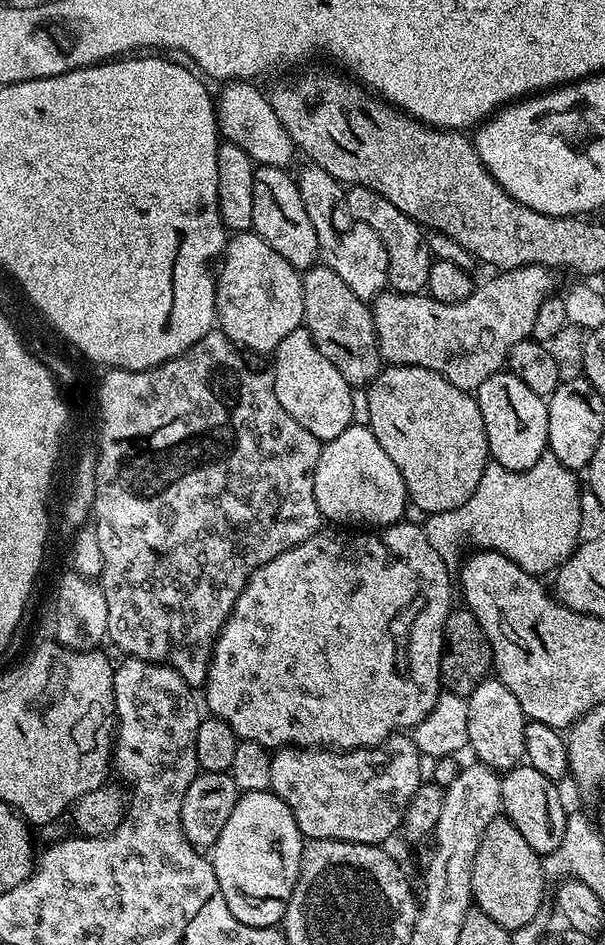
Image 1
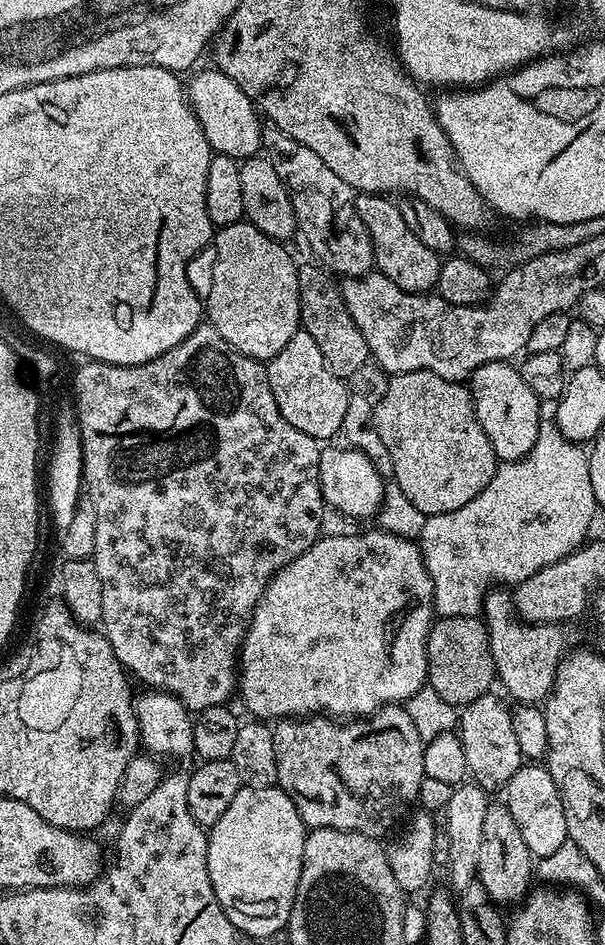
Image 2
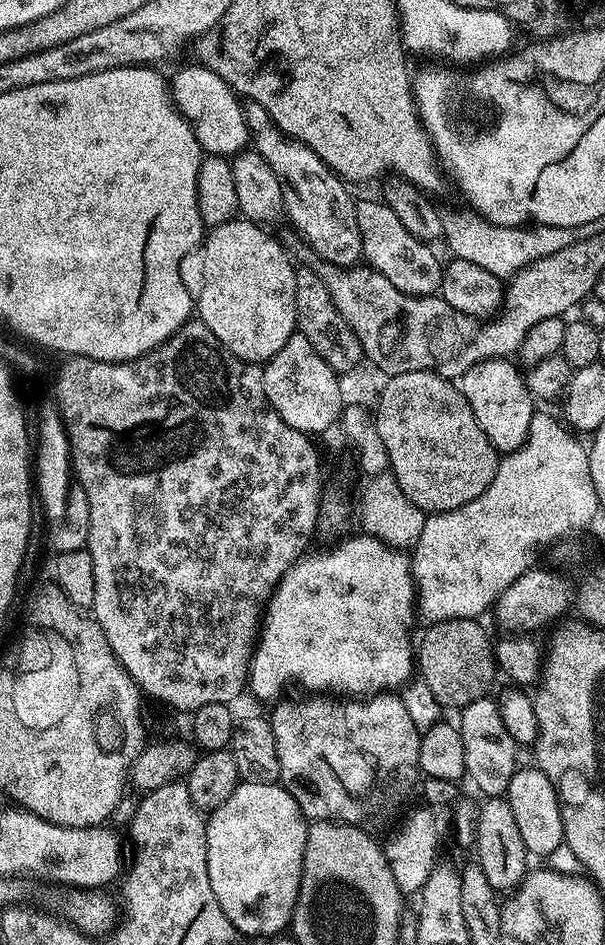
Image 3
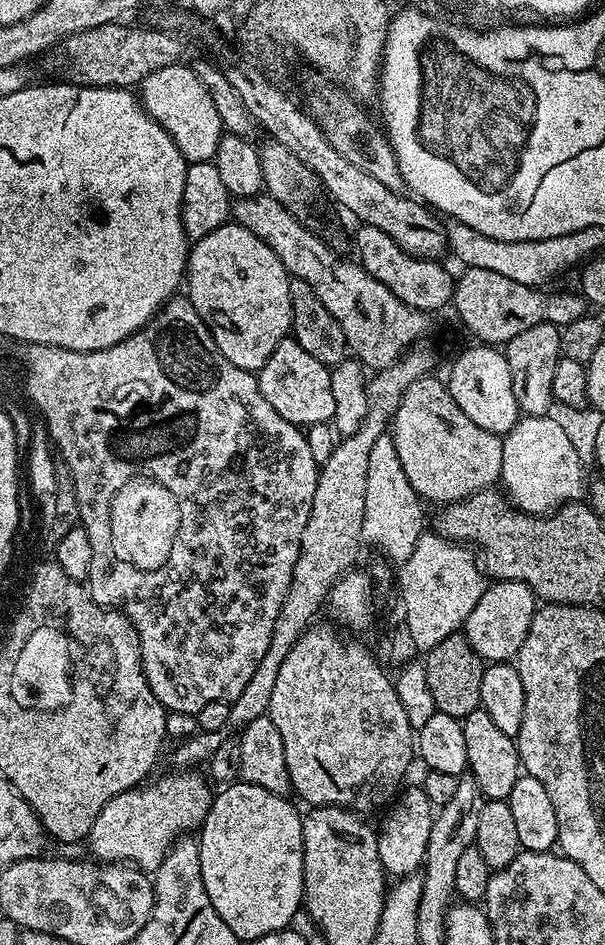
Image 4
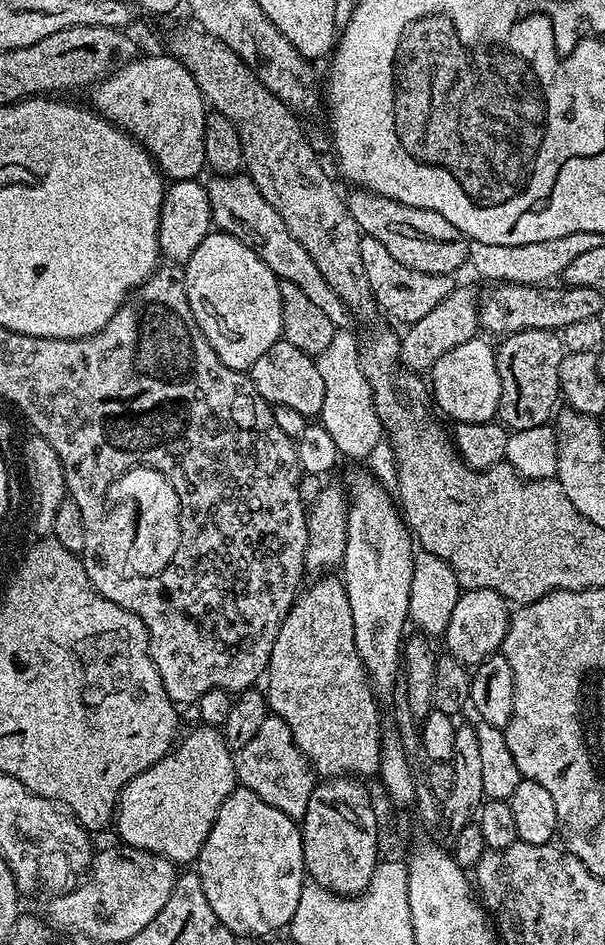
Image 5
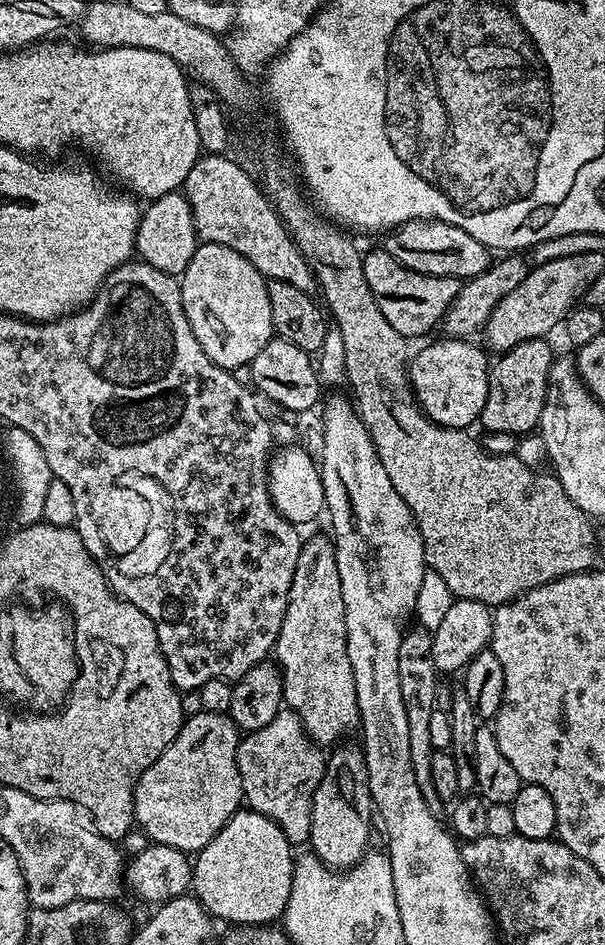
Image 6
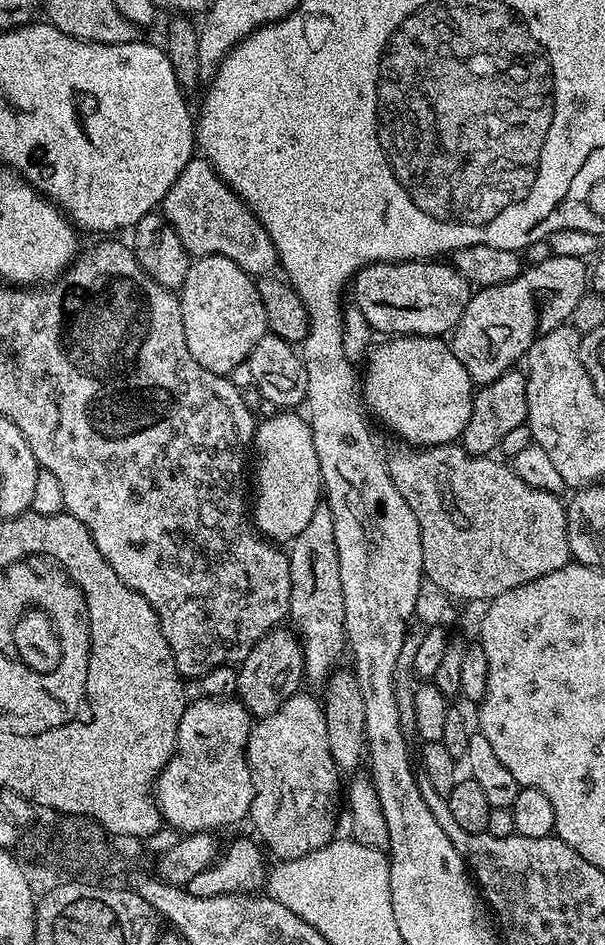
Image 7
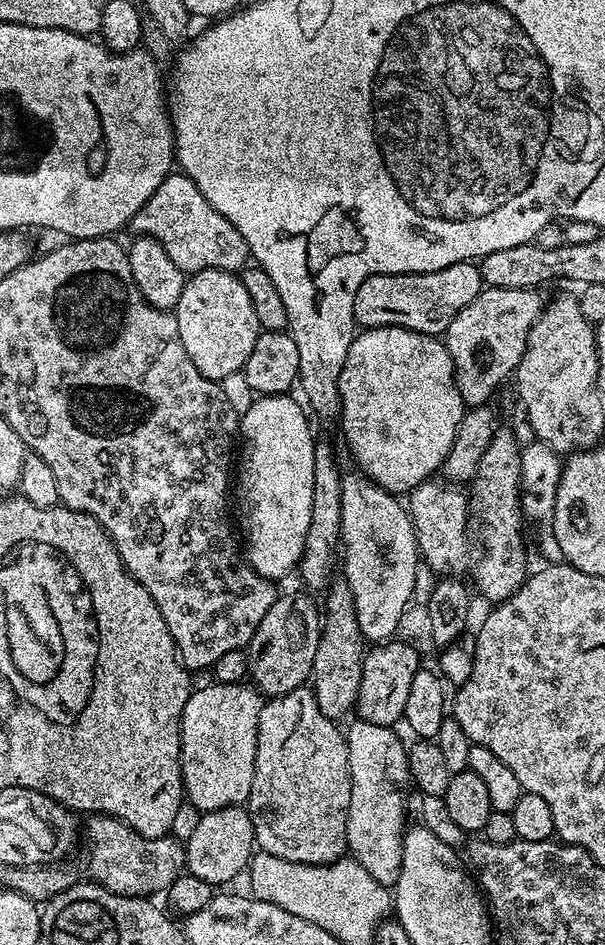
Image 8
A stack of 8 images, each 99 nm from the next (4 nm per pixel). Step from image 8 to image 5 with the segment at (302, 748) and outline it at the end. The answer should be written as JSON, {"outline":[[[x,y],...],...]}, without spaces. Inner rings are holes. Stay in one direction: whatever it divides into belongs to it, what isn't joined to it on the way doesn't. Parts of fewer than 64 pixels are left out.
{"outline":[[[269,714],[266,722],[262,722],[262,726],[258,729],[258,734],[254,734],[254,738],[250,738],[250,742],[246,742],[246,746],[242,746],[242,750],[235,753],[234,759],[236,778],[243,787],[258,794],[258,798],[274,806],[274,810],[282,810],[282,814],[286,814],[292,820],[297,822],[303,820],[314,787],[314,773],[311,764],[300,753],[300,747],[294,742],[294,734],[290,734],[290,726],[286,726],[282,718]]]}

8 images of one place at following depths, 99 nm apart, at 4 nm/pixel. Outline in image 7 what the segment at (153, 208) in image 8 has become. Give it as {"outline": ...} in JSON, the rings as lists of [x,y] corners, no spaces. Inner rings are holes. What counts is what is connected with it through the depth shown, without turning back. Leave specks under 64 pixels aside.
{"outline":[[[193,158],[178,174],[174,186],[166,194],[162,214],[174,226],[174,234],[182,238],[182,246],[189,257],[221,256],[230,258],[246,274],[259,278],[275,273],[278,268],[274,242],[258,222],[258,218],[244,205],[232,187],[212,168],[211,162]]]}

